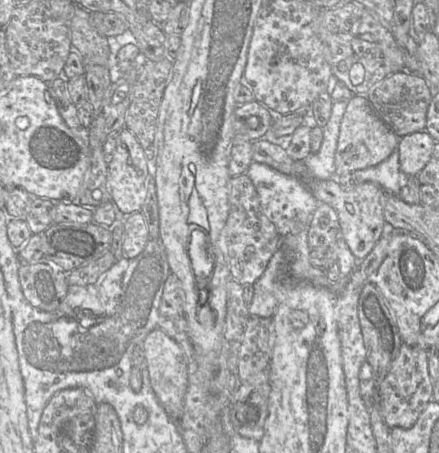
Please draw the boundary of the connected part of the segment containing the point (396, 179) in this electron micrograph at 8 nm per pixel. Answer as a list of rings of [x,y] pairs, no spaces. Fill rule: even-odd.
[[[398,145],[392,154],[381,163],[353,171],[357,183],[371,182],[385,192],[398,195],[406,176],[400,170]]]

